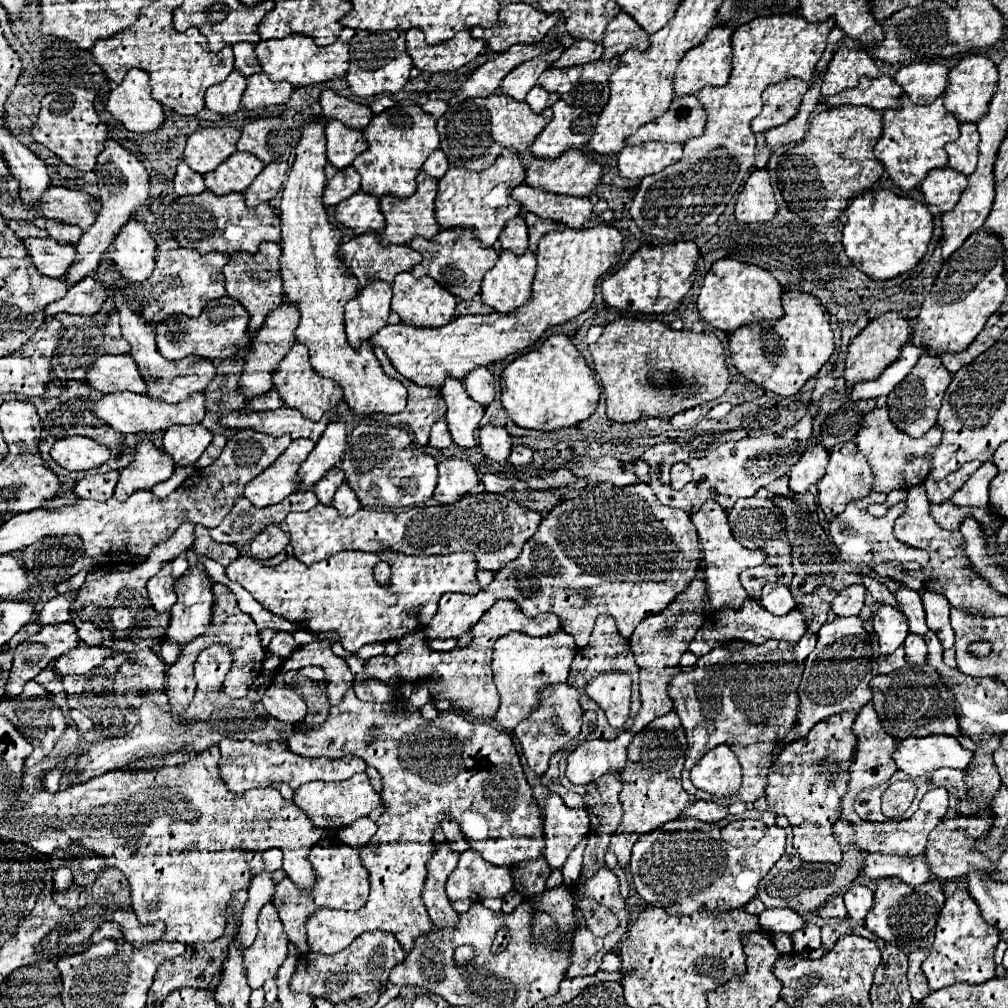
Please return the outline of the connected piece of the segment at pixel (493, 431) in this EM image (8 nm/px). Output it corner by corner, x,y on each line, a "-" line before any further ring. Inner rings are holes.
484,426
480,428
480,448
482,454
498,464
506,464
512,444
510,444
510,436
504,428
498,426

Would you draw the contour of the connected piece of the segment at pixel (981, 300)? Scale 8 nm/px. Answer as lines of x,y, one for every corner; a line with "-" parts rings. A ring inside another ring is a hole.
978,230
942,264
930,294
924,298
916,318
912,344
924,346
936,356
940,352
962,352
976,340
986,320
1002,306
1006,298
1002,244
996,236

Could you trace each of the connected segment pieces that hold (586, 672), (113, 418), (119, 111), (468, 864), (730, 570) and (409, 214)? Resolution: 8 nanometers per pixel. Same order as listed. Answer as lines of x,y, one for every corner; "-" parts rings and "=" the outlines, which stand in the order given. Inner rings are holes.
598,616
596,620
596,628
590,636
590,642
588,646
580,648
576,652
576,658
572,662
572,668
570,668
570,674
568,674
568,684
570,686
576,686
576,688
584,688
588,680
596,678
598,674
604,674
604,672
624,672
628,674
632,680
632,695
630,706
630,718
635,718
640,710
640,693
639,693
639,668
636,668
636,662
634,662
634,656
628,648
628,642
618,634
616,630
616,622
614,618
610,616
=
112,392
104,394
102,400
98,400
92,408
94,416
102,420
104,424
112,426
120,434
146,434
156,430
168,430
174,424
198,424
204,418
204,394
196,392
188,400
168,404
162,400
150,400
144,394
132,394
132,392
=
132,68
124,82
110,92
106,110
130,132
156,132
164,124
166,116
162,104
158,104
150,92
148,72
=
466,850
460,856
458,866
454,868
454,872
450,874
450,878
446,882
446,894
452,902
454,900
466,900
466,898
472,902
482,902
484,898
502,898
510,890
512,890
510,870
506,866
494,866
494,864
482,860
482,856
474,850
=
708,500
694,516
692,516
692,522
698,530
698,536
700,536
700,542
702,542
702,552
704,552
704,574
706,574
706,584
708,584
708,600
712,604
712,608
722,608
722,606
732,606
732,608
738,608
742,606
742,602
748,598
746,596
746,590
742,588
740,584
740,578
738,574
748,568
748,566
758,566
758,564
764,564
764,552
762,550
748,550
744,548
740,542
734,540
732,532
730,532
730,526
728,526
728,514
726,510
=
424,170
418,174
418,188
410,198
396,198
396,196
384,196
380,198
380,210
384,212
386,218
386,228
380,234
382,244
408,244
414,236
424,236
432,238
438,234
440,226
434,216
434,198
436,198
436,188
438,182
432,180

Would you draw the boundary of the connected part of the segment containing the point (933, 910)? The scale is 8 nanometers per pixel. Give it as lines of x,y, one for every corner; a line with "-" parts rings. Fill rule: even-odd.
884,878
876,886
874,906
870,908
864,926
888,944
898,940
910,942
914,938
926,938
934,930
942,906
944,906
944,892
938,880
928,880
920,886
908,886
898,878

